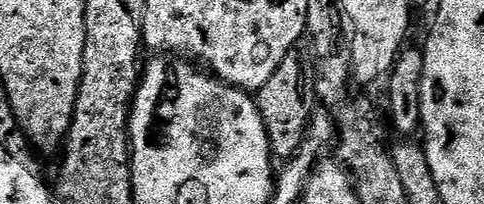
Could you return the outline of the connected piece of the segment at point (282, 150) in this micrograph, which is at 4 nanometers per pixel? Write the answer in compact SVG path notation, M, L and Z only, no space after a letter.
M290 54L282 58L278 70L270 74L270 82L262 85L254 99L273 157L280 159L281 156L281 161L284 162L291 160L304 142L304 131L308 128L308 119L312 116L312 104L314 105L312 77L308 75L299 55Z

